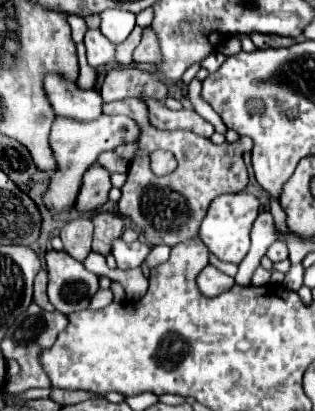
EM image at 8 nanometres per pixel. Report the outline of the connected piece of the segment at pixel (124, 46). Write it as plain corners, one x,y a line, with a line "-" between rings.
136,25
134,31
128,35
128,39
116,47
114,59
116,59
118,63
122,63
122,65
130,65
130,63
132,63
132,51
134,51
136,45
140,43
140,35
142,35
142,27

